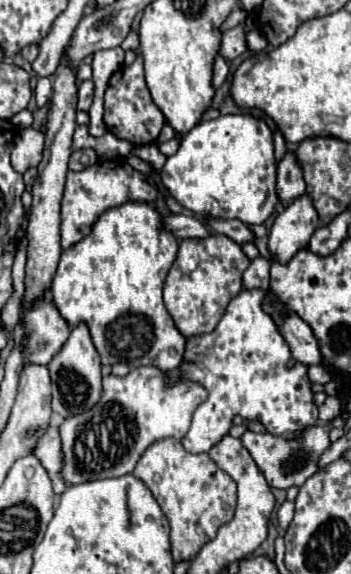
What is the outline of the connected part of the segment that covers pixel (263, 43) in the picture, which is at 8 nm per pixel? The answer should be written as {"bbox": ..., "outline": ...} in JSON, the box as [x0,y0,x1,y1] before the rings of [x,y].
{"bbox":[247,29,267,51],"outline":[[[253,29],[247,33],[247,45],[251,51],[263,51],[267,47],[267,39],[259,33],[259,29]]]}

